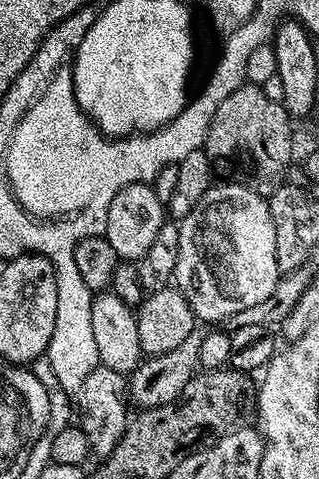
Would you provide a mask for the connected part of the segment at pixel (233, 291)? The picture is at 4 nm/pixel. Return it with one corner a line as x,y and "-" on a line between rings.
215,183
201,195
201,203
179,222
177,267
174,288
180,289
200,322
223,323
235,314
254,307
275,294
281,276
277,263
277,231
273,231
273,215
268,198
249,187
234,183

